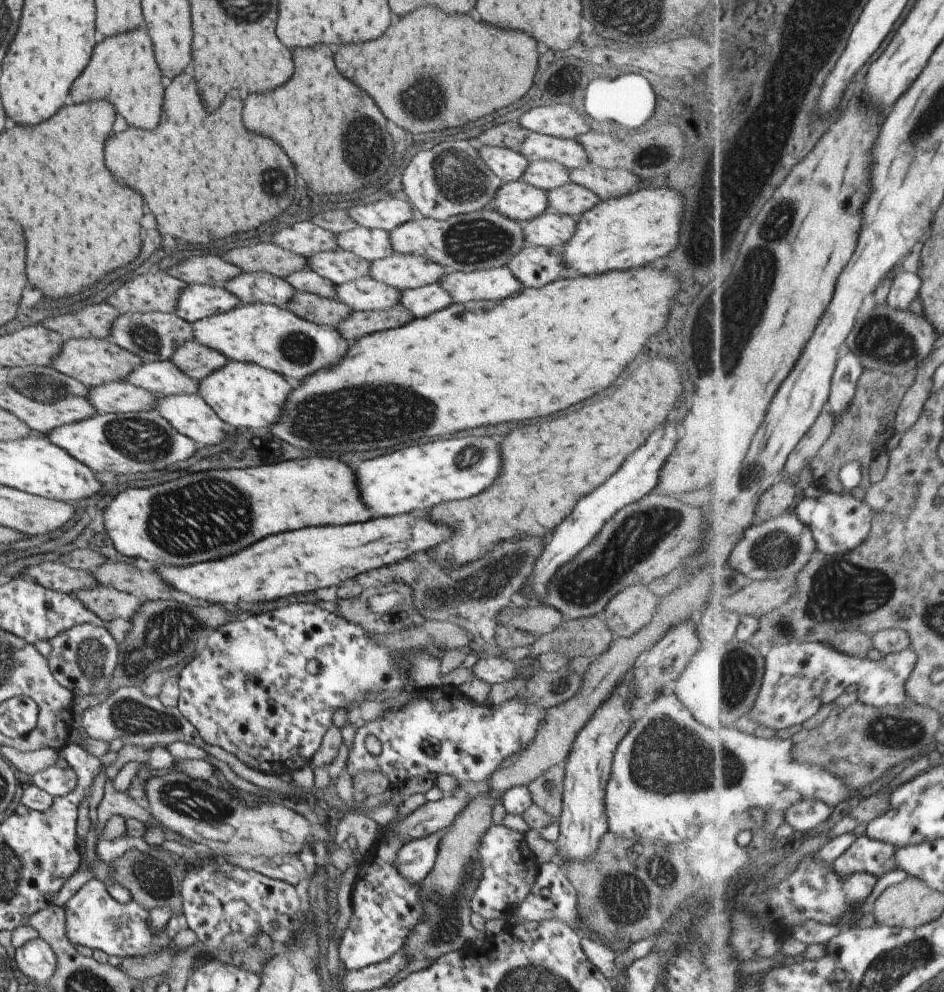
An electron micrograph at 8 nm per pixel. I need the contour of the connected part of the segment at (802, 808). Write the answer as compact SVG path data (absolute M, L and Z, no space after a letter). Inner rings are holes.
M806 799L787 811L787 822L800 832L812 832L820 824L832 818L834 805L822 799Z

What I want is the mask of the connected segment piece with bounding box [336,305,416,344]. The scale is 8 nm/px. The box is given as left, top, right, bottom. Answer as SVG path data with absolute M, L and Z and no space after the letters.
M396 305L383 311L354 311L336 328L352 344L363 336L404 326L406 322L412 322L414 319L416 317L412 311L402 305Z

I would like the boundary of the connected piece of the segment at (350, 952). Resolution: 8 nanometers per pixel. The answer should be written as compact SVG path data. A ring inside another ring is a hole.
M399 810L398 821L390 824L380 834L364 858L358 864L358 872L356 882L354 882L353 890L351 892L351 899L353 904L353 912L348 928L345 930L342 940L339 945L339 960L349 971L360 970L361 968L382 962L392 955L400 952L404 948L405 940L409 932L417 925L418 921L425 919L427 913L425 912L426 903L421 902L421 884L415 885L407 881L393 865L394 859L397 857L398 851L401 849L401 842L399 837L394 837L391 832L393 826L400 821L403 821L408 812Z

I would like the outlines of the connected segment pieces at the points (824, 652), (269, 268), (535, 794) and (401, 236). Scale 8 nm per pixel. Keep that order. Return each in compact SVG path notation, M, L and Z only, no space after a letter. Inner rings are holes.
M794 641L790 644L776 645L767 656L765 681L750 717L754 716L753 720L774 728L776 731L796 726L796 724L804 724L812 716L818 715L820 706L838 700L854 684L859 686L859 700L866 704L879 707L900 706L906 704L911 698L907 684L914 674L918 661L918 653L913 649L885 655L880 660L874 661L846 654L836 647L826 644L826 641Z
M273 242L239 247L223 253L222 258L238 265L243 273L263 272L285 279L308 268L307 257L286 250Z
M558 763L526 785L533 803L557 818L563 809L564 779L565 763Z
M492 208L454 215L445 221L437 221L430 217L424 217L419 221L410 220L391 230L389 235L396 253L429 258L452 273L471 273L504 267L510 258L528 245L522 224L506 218Z

